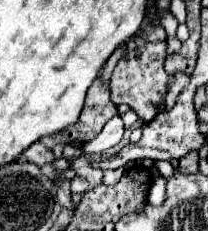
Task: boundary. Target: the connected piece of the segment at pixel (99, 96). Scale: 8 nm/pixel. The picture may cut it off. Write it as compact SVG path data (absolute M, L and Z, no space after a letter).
M96 78L86 94L86 102L84 102L78 122L74 126L68 126L60 134L44 136L40 142L48 150L54 150L56 144L70 144L70 142L86 144L94 136L98 136L104 124L114 116L118 116L118 108L110 100L110 88L100 78Z

